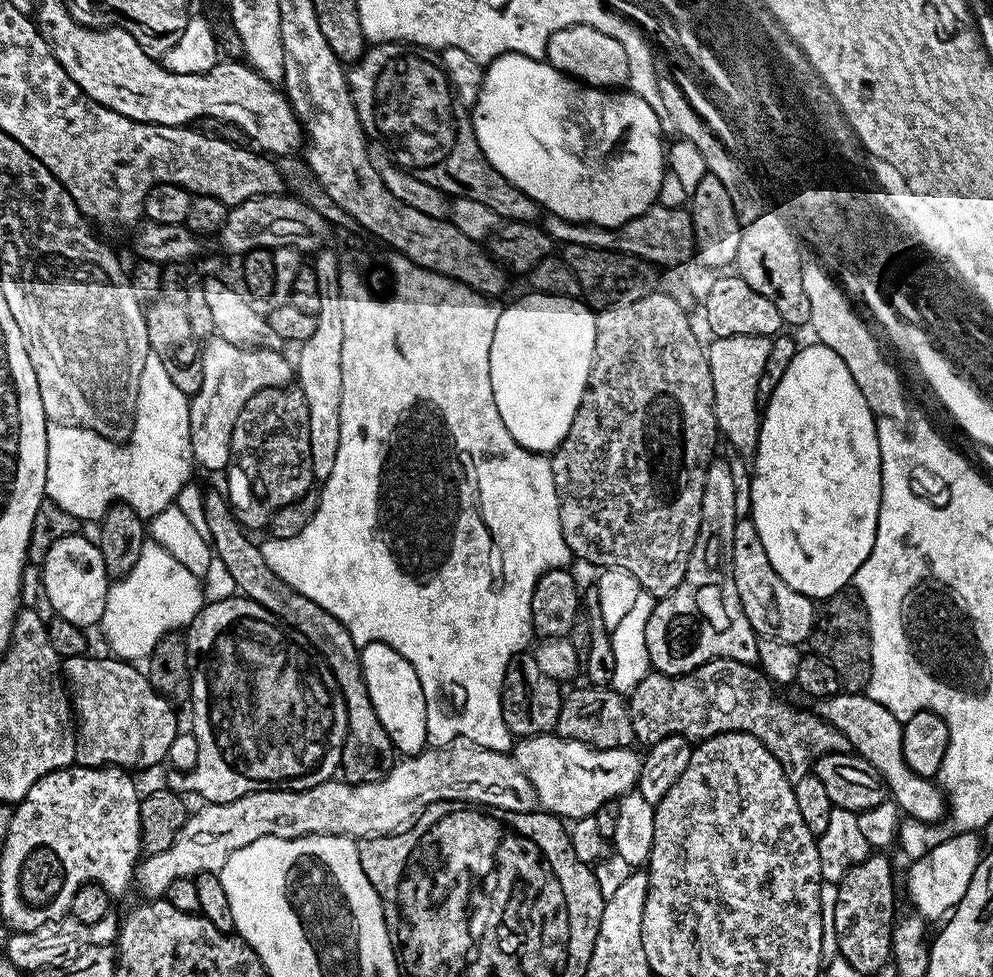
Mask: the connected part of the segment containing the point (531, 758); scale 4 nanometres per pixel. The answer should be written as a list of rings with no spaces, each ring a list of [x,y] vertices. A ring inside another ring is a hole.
[[[555,734],[520,738],[514,744],[514,759],[530,780],[539,807],[568,822],[595,816],[608,800],[633,791],[640,777],[641,753],[632,748],[592,748]]]

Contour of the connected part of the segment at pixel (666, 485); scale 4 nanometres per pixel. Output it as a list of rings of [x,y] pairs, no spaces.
[[[661,290],[648,293],[647,296],[638,298],[638,302],[630,302],[629,304],[619,304],[618,306],[610,306],[609,308],[601,308],[596,312],[596,337],[594,338],[594,360],[592,361],[592,369],[590,370],[590,378],[586,390],[582,394],[582,402],[578,406],[578,410],[574,414],[574,422],[570,422],[570,430],[566,434],[566,438],[562,438],[562,442],[557,446],[555,452],[551,453],[552,473],[554,474],[554,486],[556,493],[560,499],[560,525],[562,526],[562,534],[566,538],[566,546],[572,551],[573,557],[577,561],[585,560],[588,564],[597,564],[597,569],[621,568],[622,570],[630,570],[630,574],[634,574],[634,578],[638,578],[641,589],[650,593],[655,598],[663,598],[672,593],[682,582],[682,578],[688,569],[688,559],[694,550],[694,542],[696,535],[700,529],[700,520],[702,518],[702,490],[706,486],[706,470],[708,463],[714,459],[712,452],[716,448],[716,440],[718,441],[718,429],[716,426],[716,415],[714,414],[714,382],[710,378],[710,366],[708,365],[708,353],[705,345],[700,345],[700,340],[696,337],[696,332],[692,329],[692,320],[689,313],[681,306],[675,295],[668,295]]]

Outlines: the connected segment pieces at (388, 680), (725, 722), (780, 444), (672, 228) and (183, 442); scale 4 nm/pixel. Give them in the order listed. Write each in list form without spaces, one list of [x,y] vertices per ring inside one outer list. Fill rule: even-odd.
[[[382,642],[363,645],[360,661],[366,678],[366,690],[370,690],[370,702],[374,702],[374,710],[378,710],[378,718],[382,726],[386,726],[386,734],[390,734],[397,753],[409,757],[423,752],[428,744],[426,698],[422,694],[422,682],[418,682],[414,666],[410,666],[410,662],[406,662],[398,650]]]
[[[727,658],[706,662],[696,671],[686,672],[683,676],[667,676],[665,672],[652,670],[627,697],[630,722],[636,735],[635,743],[651,746],[670,735],[680,735],[692,742],[699,742],[723,732],[745,732],[758,738],[758,742],[762,742],[762,746],[766,746],[766,750],[778,758],[782,770],[793,782],[813,771],[817,756],[825,756],[827,752],[849,751],[846,734],[826,723],[815,711],[799,712],[791,708],[775,691],[779,692],[759,667]]]
[[[811,342],[805,346],[797,347],[790,366],[786,366],[786,374],[782,374],[782,382],[774,386],[774,394],[767,400],[762,408],[760,422],[760,437],[756,447],[756,455],[752,464],[752,485],[748,488],[748,500],[752,503],[750,519],[758,530],[758,538],[762,538],[762,550],[766,550],[766,558],[770,558],[770,566],[778,570],[778,578],[790,586],[798,594],[808,597],[813,602],[823,602],[828,596],[836,592],[845,591],[855,581],[858,566],[866,562],[869,549],[874,546],[876,525],[878,524],[878,510],[882,498],[882,458],[880,453],[882,445],[878,442],[876,433],[877,417],[870,410],[866,398],[862,398],[862,390],[858,390],[858,382],[854,382],[850,370],[846,370],[846,362],[830,350],[830,346],[819,342]]]
[[[659,202],[638,214],[632,220],[619,224],[617,228],[600,228],[597,224],[580,224],[576,220],[567,220],[561,216],[545,215],[542,227],[553,241],[561,245],[577,244],[601,248],[607,252],[621,252],[646,260],[653,266],[673,266],[685,264],[693,259],[694,230],[692,229],[692,213],[687,207],[667,208]]]
[[[148,355],[146,366],[142,366],[142,382],[138,386],[138,406],[132,427],[132,435],[126,442],[108,440],[94,430],[79,428],[73,424],[49,423],[46,430],[48,457],[46,458],[46,486],[44,494],[62,510],[74,514],[77,520],[99,522],[106,510],[119,502],[128,504],[139,516],[151,518],[162,510],[173,507],[177,496],[192,479],[192,443],[190,442],[190,397],[182,394],[174,381],[166,374],[162,361]]]

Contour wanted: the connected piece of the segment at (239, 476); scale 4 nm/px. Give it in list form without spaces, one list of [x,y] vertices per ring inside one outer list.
[[[285,386],[283,388],[267,388],[258,390],[246,406],[238,414],[238,422],[234,422],[234,434],[230,438],[230,450],[232,457],[228,459],[226,477],[228,476],[228,488],[226,495],[232,511],[237,520],[245,529],[263,529],[272,521],[272,516],[282,506],[294,502],[297,496],[304,496],[313,491],[314,479],[311,470],[311,446],[310,446],[310,412],[307,410],[306,398],[297,386]]]

